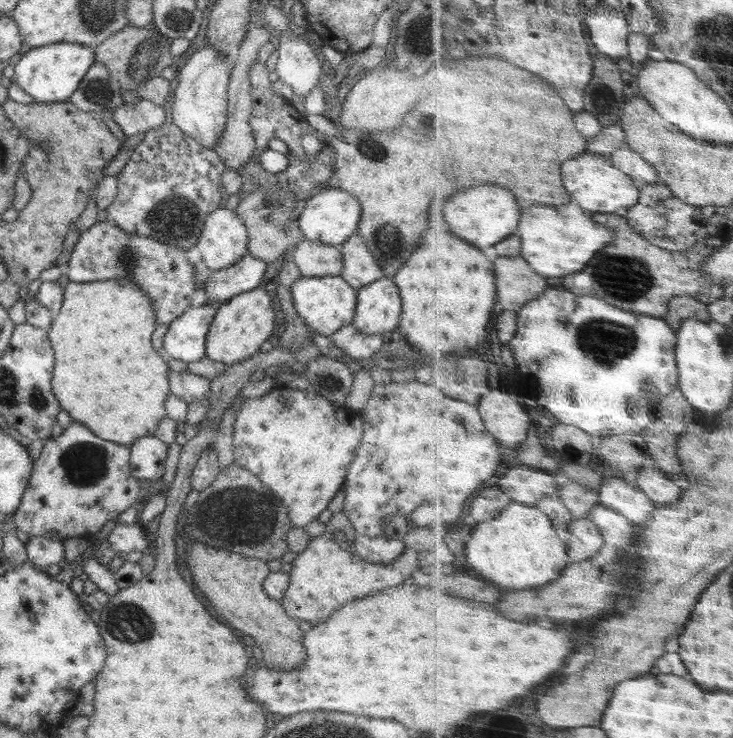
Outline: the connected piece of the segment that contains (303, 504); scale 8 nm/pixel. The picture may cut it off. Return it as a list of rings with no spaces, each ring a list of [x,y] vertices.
[[[273,388],[260,397],[248,397],[240,407],[233,425],[234,464],[248,470],[260,480],[288,509],[290,523],[304,528],[318,519],[330,500],[342,487],[346,472],[363,437],[360,413],[318,395],[314,390]]]

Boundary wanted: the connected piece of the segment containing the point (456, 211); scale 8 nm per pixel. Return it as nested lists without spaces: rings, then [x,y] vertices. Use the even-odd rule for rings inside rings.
[[[486,184],[460,192],[458,196],[454,196],[454,200],[450,200],[450,204],[446,204],[446,222],[448,222],[446,226],[450,226],[450,231],[462,236],[464,240],[470,240],[478,248],[486,248],[517,234],[523,212],[512,190]]]

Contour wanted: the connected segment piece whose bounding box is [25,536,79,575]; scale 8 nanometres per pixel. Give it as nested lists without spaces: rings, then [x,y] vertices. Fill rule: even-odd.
[[[31,536],[25,544],[27,560],[38,570],[53,572],[61,570],[64,566],[72,567],[79,573],[75,566],[64,564],[63,541],[52,540],[45,536]]]

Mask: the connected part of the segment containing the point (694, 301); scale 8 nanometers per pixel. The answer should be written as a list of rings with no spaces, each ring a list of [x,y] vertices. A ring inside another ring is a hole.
[[[690,295],[677,296],[669,304],[669,312],[664,316],[679,331],[684,322],[690,319],[714,321],[709,311],[709,304]]]

